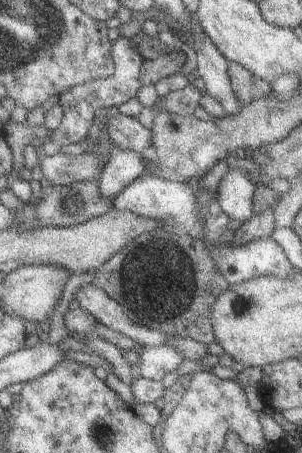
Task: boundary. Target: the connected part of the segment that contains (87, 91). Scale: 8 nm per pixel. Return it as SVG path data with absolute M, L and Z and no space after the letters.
M120 36L112 41L110 53L114 59L114 71L111 76L103 79L87 80L83 84L74 86L71 90L63 90L59 94L59 104L63 108L63 118L61 119L61 124L55 130L49 131L51 142L56 142L62 147L84 140L89 130L91 130L95 112L99 108L119 107L120 104L131 100L139 92L139 88L143 85L139 80L139 74L141 74L141 66L143 66L145 59L133 46L130 46L129 38L125 36Z

